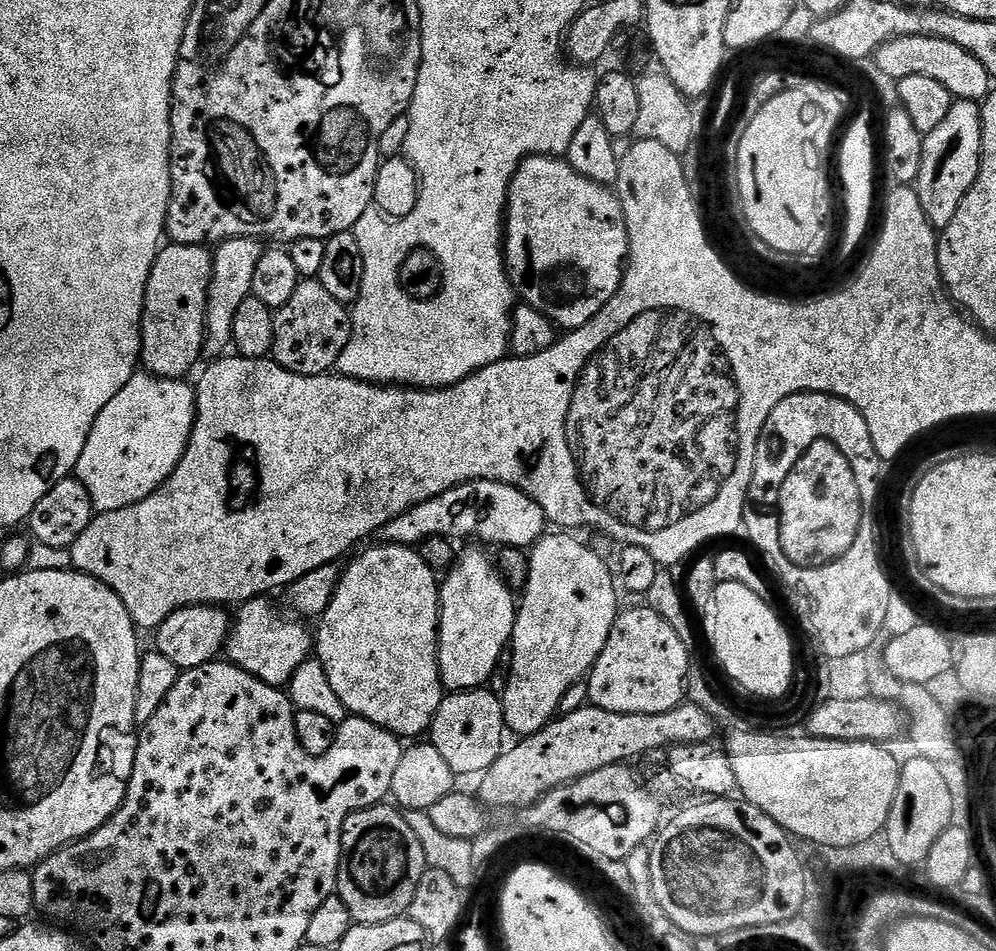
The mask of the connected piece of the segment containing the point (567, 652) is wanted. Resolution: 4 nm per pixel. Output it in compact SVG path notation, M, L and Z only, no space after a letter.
M545 534L532 545L528 560L528 581L524 584L524 597L521 595L518 600L516 609L516 625L512 631L510 641L510 656L512 652L512 673L508 676L508 685L502 691L502 703L504 706L504 726L509 733L513 732L513 737L523 738L534 734L538 730L542 730L546 725L559 713L560 703L562 702L562 694L566 694L566 690L570 690L570 686L574 686L574 682L585 679L596 664L597 658L602 654L602 650L606 646L606 642L610 638L610 630L614 626L618 615L618 607L616 608L616 588L618 592L618 584L614 579L614 572L608 569L608 564L595 552L592 548L587 548L580 540L575 540L572 534L556 534L560 536L551 536Z

